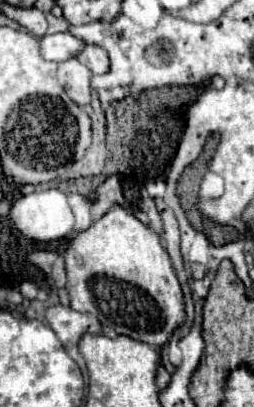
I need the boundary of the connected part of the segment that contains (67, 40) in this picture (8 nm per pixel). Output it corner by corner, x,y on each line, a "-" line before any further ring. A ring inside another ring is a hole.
69,31
45,35
41,39
43,57
49,61
67,61
71,57
77,57
81,49
83,49
83,41
73,37

